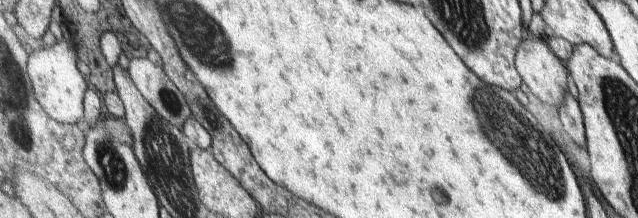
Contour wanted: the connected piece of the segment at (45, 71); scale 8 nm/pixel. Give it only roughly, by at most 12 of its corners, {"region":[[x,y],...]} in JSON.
{"region":[[62,39],[26,57],[35,98],[61,123],[82,125],[91,83]]}

